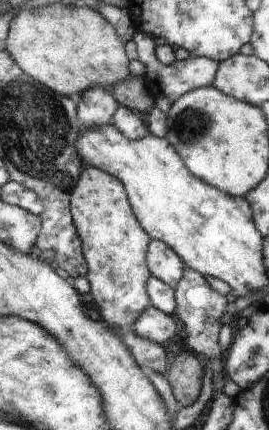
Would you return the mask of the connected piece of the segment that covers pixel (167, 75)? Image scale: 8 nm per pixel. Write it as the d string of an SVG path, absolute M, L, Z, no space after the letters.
M138 32L132 37L132 41L138 47L138 61L146 66L146 74L144 74L142 80L145 83L148 93L154 100L154 105L164 113L169 112L178 98L184 97L198 88L213 85L213 82L216 80L220 64L213 59L190 57L188 60L180 61L176 59L172 64L165 64L158 62L153 49L149 47L152 41L151 36L144 34L144 32Z

